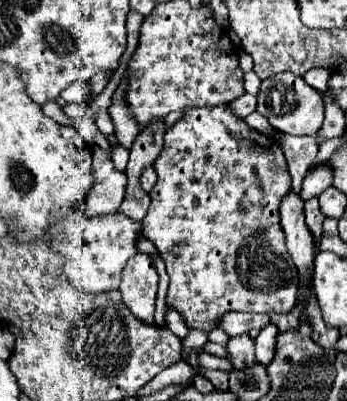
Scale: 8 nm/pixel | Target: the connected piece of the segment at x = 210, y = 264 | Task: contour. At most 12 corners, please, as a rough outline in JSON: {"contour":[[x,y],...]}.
{"contour":[[230,104],[164,134],[142,234],[167,327],[288,312],[279,144]]}

